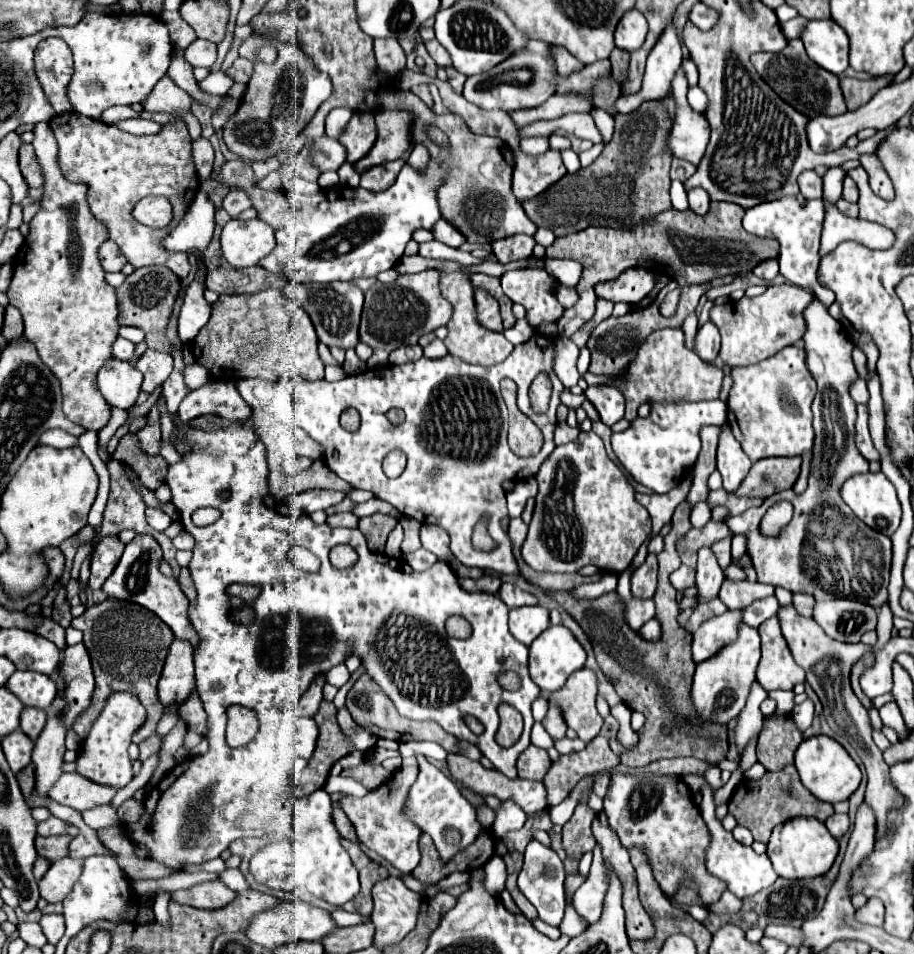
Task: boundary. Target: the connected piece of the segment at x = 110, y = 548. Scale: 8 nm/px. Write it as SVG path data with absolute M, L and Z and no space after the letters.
M107 535L95 545L95 553L91 559L91 579L89 587L91 589L101 589L111 571L117 567L121 553L123 553L123 543L119 541L119 535Z

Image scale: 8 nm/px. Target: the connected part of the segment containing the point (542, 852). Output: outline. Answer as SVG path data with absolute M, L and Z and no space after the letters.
M533 839L525 849L525 863L519 873L519 889L535 905L535 909L539 911L539 919L553 927L559 927L559 923L563 919L563 909L565 909L563 881L565 881L563 863L557 857L557 853Z

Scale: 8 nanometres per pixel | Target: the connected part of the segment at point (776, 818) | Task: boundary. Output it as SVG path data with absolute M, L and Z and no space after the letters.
M787 765L781 771L765 773L761 781L749 781L741 779L741 783L735 787L731 799L729 799L729 813L737 819L739 825L747 827L755 841L767 843L771 829L775 825L781 825L793 817L815 817L819 821L825 821L829 815L833 815L831 803L823 803L817 797L807 791L799 779L799 773L795 765Z

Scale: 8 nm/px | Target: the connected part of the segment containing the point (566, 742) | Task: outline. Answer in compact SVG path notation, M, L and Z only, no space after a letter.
M563 737L563 739L559 739L559 741L555 741L555 749L559 751L559 753L573 753L573 751L581 751L581 749L585 749L585 741L581 741L581 739L567 739L567 737Z

